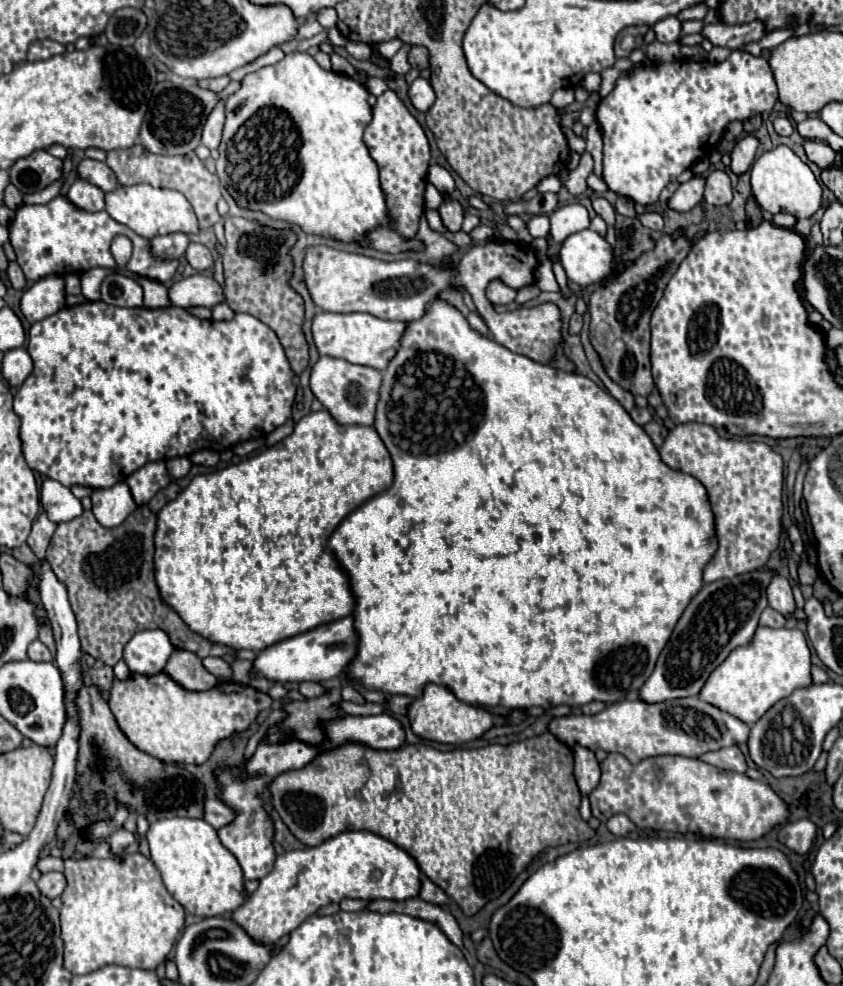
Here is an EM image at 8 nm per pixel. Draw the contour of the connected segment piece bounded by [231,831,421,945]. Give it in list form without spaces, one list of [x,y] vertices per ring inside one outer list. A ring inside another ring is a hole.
[[[343,831],[317,847],[281,853],[257,891],[237,907],[231,919],[257,943],[271,945],[291,929],[297,929],[311,913],[345,897],[405,901],[419,895],[419,867],[415,859],[395,843],[371,831]]]

